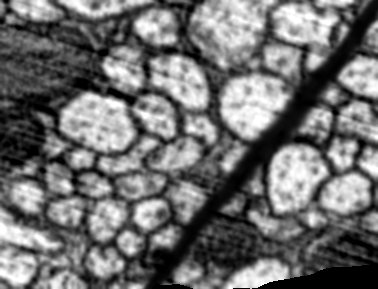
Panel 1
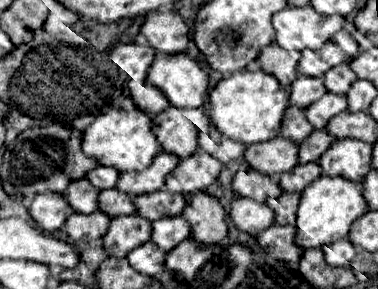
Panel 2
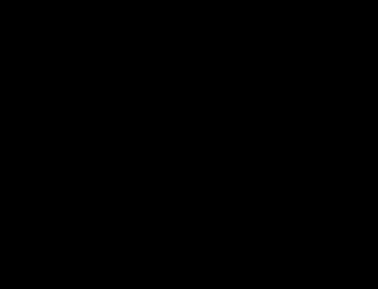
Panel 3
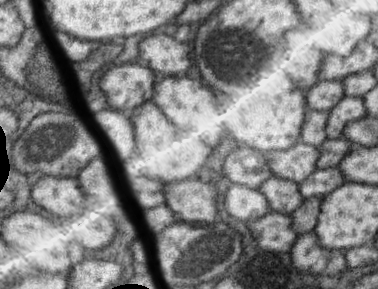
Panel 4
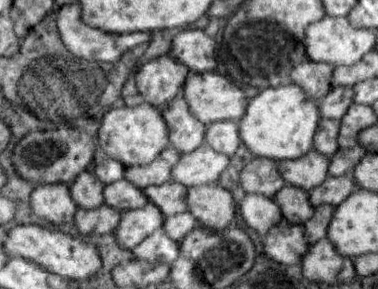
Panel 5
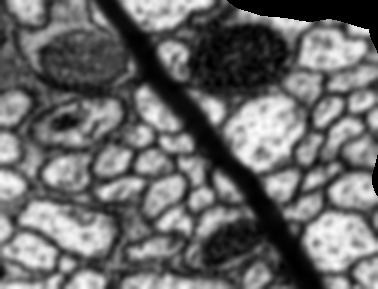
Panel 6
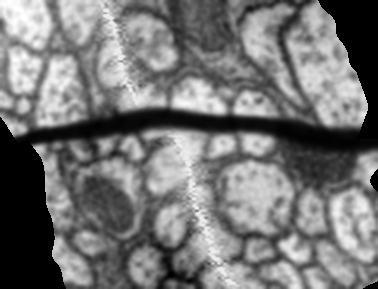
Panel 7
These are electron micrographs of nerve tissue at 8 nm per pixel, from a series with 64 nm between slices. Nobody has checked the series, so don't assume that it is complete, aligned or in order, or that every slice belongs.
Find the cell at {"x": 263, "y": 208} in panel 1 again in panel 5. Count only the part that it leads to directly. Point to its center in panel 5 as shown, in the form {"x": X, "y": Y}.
{"x": 322, "y": 264}

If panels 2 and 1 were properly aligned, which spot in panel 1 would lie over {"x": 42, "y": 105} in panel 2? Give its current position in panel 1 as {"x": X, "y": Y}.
{"x": 17, "y": 86}

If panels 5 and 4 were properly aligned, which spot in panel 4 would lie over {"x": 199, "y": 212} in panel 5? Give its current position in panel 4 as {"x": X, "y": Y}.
{"x": 184, "y": 204}

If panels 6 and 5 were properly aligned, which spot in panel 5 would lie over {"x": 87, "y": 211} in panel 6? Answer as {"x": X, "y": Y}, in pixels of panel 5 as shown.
{"x": 79, "y": 236}

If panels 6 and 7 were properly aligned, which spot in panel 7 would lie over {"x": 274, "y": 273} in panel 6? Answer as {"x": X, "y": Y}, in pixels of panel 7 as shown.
{"x": 90, "y": 251}

